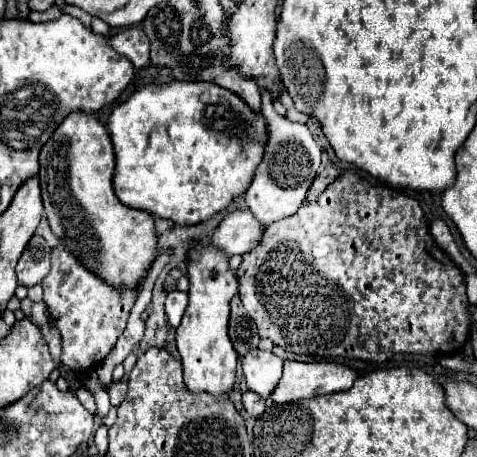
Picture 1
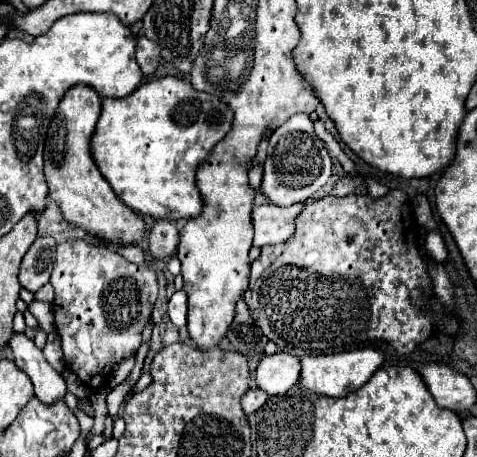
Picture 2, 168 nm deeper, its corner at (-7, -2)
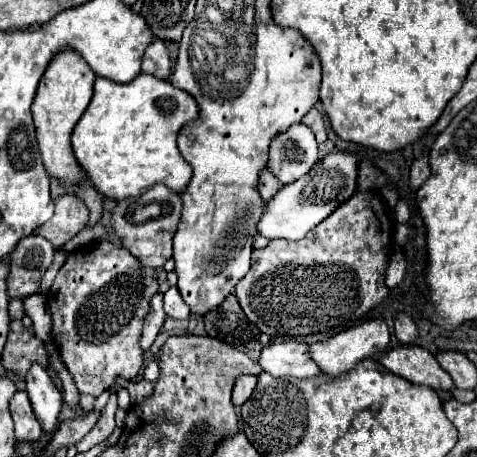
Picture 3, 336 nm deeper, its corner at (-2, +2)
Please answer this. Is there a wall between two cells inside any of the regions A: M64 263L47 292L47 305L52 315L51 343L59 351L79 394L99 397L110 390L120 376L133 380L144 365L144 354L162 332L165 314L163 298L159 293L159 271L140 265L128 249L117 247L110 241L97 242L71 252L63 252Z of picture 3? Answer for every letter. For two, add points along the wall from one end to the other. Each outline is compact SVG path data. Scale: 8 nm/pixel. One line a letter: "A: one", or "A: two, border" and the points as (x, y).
A: two, border (158, 292), (150, 299), (148, 312), (143, 318), (139, 335), (139, 348), (143, 354)

